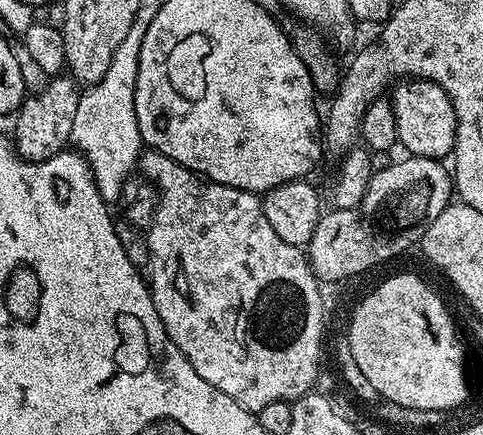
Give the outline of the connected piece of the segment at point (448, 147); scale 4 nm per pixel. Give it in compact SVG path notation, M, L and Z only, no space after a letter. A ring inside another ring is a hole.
M404 78L391 92L394 118L398 122L399 147L404 147L405 153L425 156L431 160L443 161L444 156L451 157L456 151L456 115L446 90L429 80Z

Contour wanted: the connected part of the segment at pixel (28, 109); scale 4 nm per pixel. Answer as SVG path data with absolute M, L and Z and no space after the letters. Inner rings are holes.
M71 75L51 77L48 85L40 92L25 95L23 104L15 113L16 136L14 147L21 160L37 162L65 151L69 147L74 130L74 113L78 110L81 89Z

